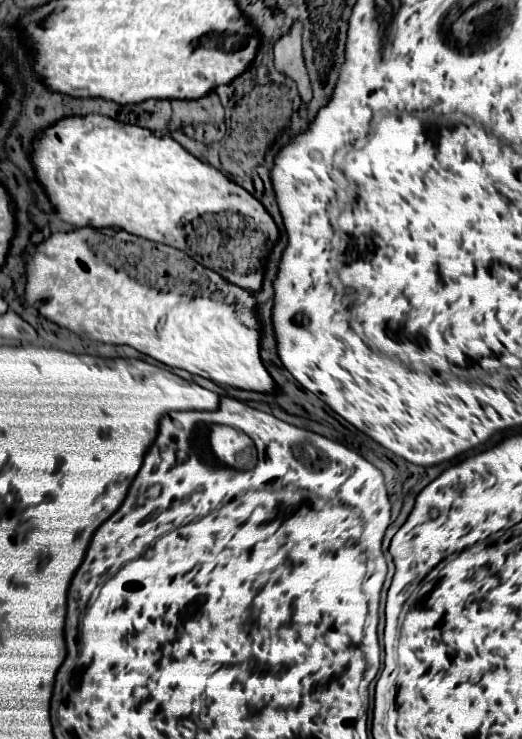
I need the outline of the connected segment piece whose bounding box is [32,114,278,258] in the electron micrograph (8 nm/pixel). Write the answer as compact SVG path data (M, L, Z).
M90 114L62 120L46 136L34 142L32 164L46 188L58 218L76 228L120 228L134 236L162 242L184 250L194 258L188 244L192 222L204 214L238 212L252 218L266 238L278 236L268 210L242 186L214 166L184 150L170 134L150 132L140 126Z

